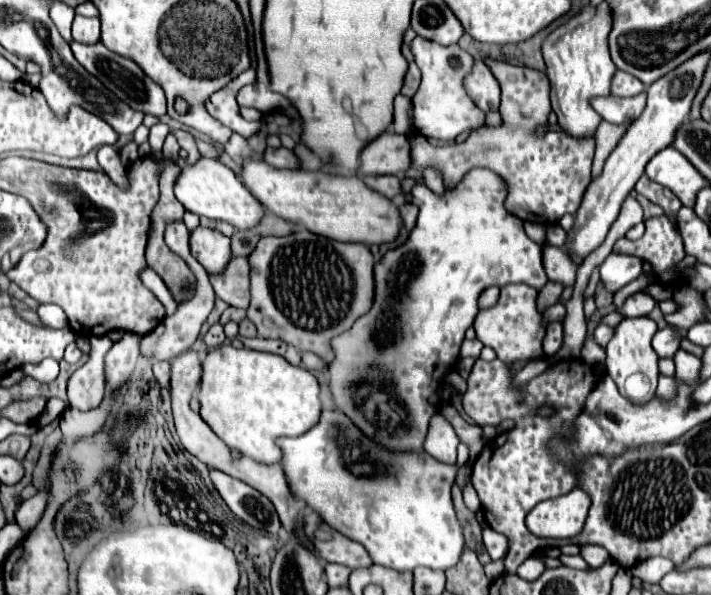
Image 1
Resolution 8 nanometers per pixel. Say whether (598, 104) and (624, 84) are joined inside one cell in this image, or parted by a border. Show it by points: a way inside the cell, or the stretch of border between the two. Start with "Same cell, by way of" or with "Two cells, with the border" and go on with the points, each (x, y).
Two cells, with the border (611, 94), (616, 95), (616, 97), (628, 98), (635, 97), (636, 95), (640, 95), (640, 93), (645, 92)

